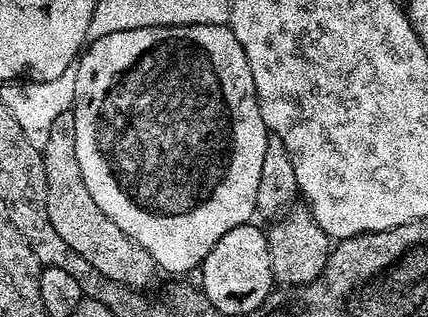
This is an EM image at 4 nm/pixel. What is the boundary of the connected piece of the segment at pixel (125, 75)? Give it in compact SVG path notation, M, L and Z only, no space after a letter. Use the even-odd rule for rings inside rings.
M150 25L149 27L137 27L133 31L113 31L113 35L101 35L101 39L90 42L78 58L75 70L77 71L77 87L75 88L73 112L77 127L77 163L81 163L81 179L85 179L85 187L89 187L89 195L93 195L93 203L97 203L97 207L101 207L101 211L105 215L109 215L109 219L113 223L117 223L117 227L121 227L121 231L125 231L125 235L129 235L129 239L133 239L141 247L145 247L145 251L149 251L149 255L155 260L156 266L162 272L163 269L167 273L187 273L190 269L198 270L202 266L203 260L209 255L209 251L213 251L217 239L221 239L221 235L225 235L225 231L233 231L233 227L248 224L256 216L257 183L261 183L261 162L265 159L269 130L267 124L261 119L259 100L253 87L253 71L249 71L249 59L245 59L245 51L241 47L241 43L237 43L233 31L227 25Z

